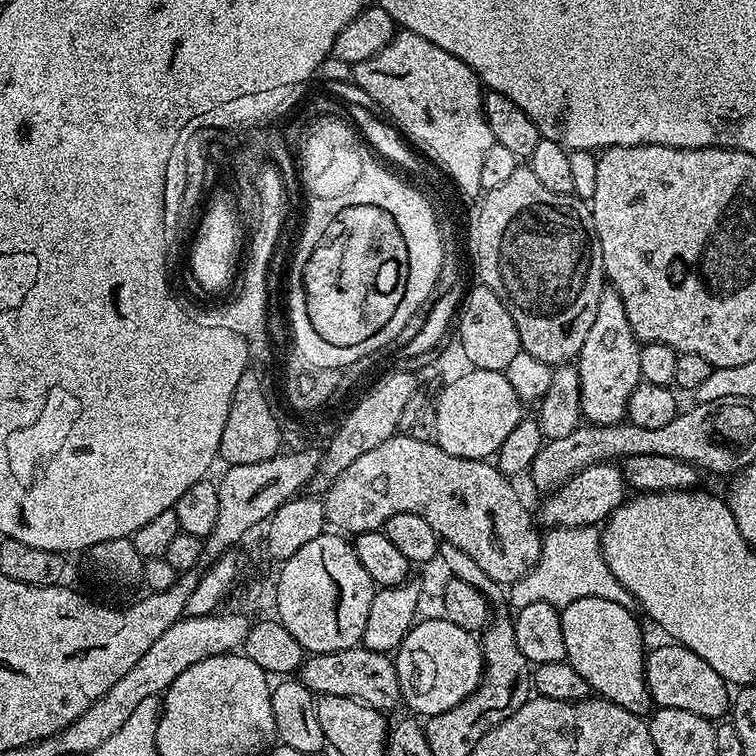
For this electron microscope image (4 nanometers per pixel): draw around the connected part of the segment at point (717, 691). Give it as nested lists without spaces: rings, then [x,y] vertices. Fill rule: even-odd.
[[[663,642],[656,649],[647,653],[644,661],[644,673],[648,683],[648,692],[652,696],[653,705],[674,710],[690,710],[690,714],[698,714],[713,722],[730,708],[730,685],[727,680],[706,662],[706,658],[698,658],[694,650],[690,650],[679,642]]]

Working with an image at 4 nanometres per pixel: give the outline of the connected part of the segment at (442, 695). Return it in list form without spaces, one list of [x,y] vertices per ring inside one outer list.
[[[437,618],[437,620],[417,619],[406,634],[406,638],[394,653],[394,663],[400,686],[400,699],[403,707],[409,708],[409,713],[420,718],[437,716],[462,702],[480,684],[484,675],[484,649],[481,641],[462,626],[454,626],[454,622]]]

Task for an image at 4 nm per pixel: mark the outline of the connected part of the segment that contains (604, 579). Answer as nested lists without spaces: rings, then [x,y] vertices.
[[[591,524],[547,529],[540,542],[538,562],[510,585],[506,592],[507,603],[519,610],[534,602],[550,602],[563,610],[570,602],[578,602],[578,598],[606,598],[624,608],[632,608],[634,599],[630,590],[626,590],[626,586],[614,578],[610,566],[606,566],[604,551],[600,549],[600,533],[601,529]]]

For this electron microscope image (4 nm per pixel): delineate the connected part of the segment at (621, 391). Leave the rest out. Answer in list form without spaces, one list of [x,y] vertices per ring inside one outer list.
[[[606,290],[598,298],[594,323],[582,342],[574,367],[581,382],[581,413],[590,424],[618,424],[627,417],[632,391],[641,384],[638,354],[640,344],[626,318],[626,306],[615,290]]]

